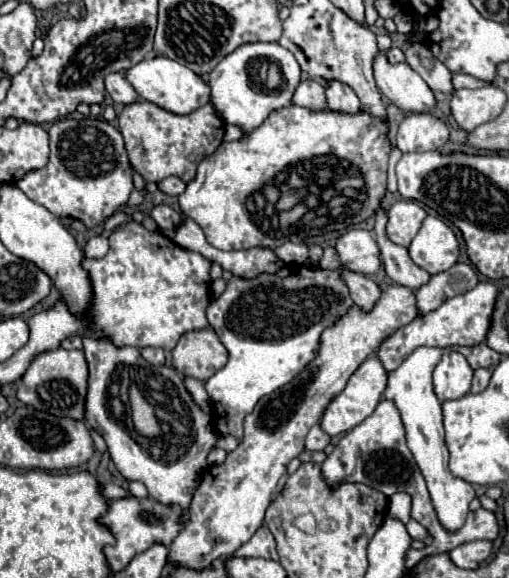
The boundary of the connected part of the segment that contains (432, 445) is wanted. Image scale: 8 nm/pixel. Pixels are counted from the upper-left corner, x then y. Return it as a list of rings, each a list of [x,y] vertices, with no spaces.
[[[417,348],[397,370],[393,370],[389,374],[385,398],[391,400],[401,414],[401,420],[403,420],[405,432],[407,432],[407,446],[425,476],[425,482],[427,482],[427,488],[431,494],[431,502],[433,502],[439,522],[447,530],[453,532],[463,526],[465,516],[469,512],[469,502],[477,494],[469,482],[453,476],[451,470],[447,468],[449,452],[447,452],[445,436],[443,436],[441,402],[437,400],[437,396],[433,392],[433,384],[431,384],[431,374],[433,374],[435,366],[439,364],[441,354],[443,354],[441,348]]]

